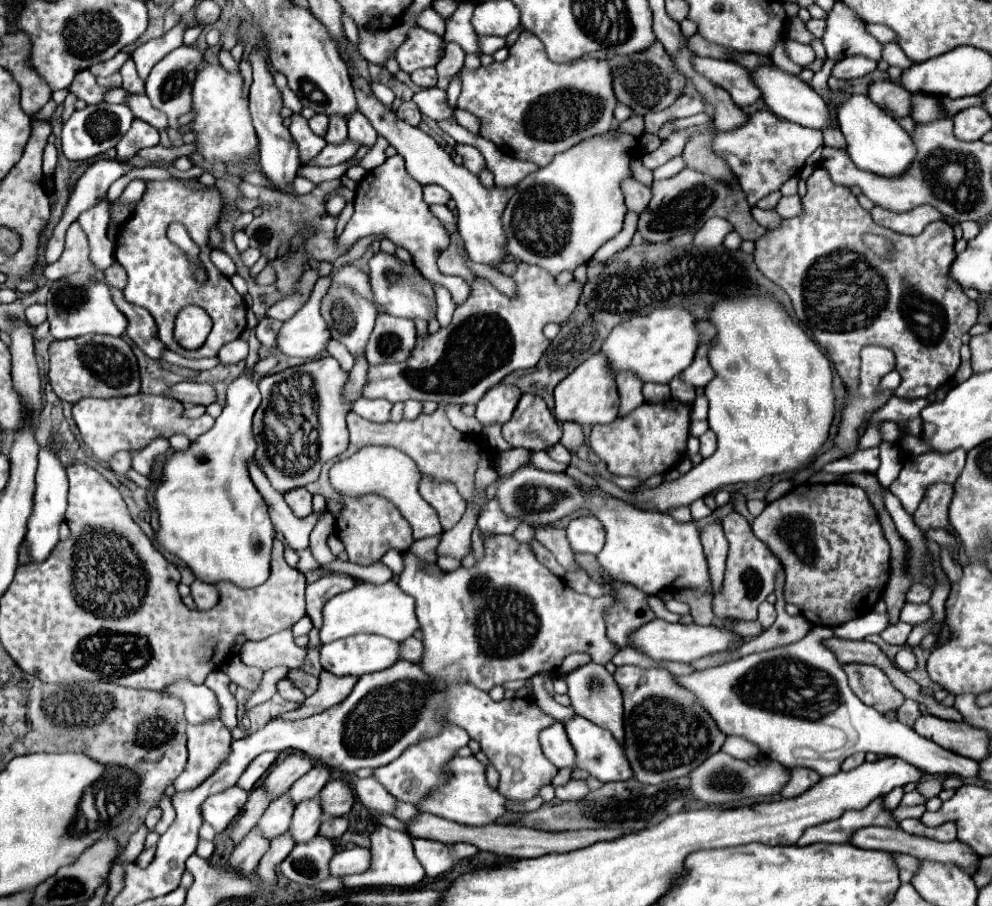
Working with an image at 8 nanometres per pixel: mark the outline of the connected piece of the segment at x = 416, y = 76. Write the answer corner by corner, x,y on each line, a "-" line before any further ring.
422,68
422,70
412,72
410,76
412,76
412,82
420,88
436,86
436,68

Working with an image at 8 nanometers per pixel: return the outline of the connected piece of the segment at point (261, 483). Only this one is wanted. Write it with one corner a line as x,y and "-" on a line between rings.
250,462
250,478
256,484
258,492
264,496
268,508
270,508
270,516
272,516
272,526
278,534
282,534
286,538
286,542
290,544
290,548
294,550
304,550
310,548
310,532
318,522
320,514
310,514
306,518
298,518
292,508
284,502
282,494
276,492
272,488
272,484
268,484
268,478
262,476
260,468

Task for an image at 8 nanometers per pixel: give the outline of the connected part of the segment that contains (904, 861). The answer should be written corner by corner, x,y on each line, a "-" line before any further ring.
896,854
896,864
900,868
900,880
902,882
910,882
920,866
920,862
908,854

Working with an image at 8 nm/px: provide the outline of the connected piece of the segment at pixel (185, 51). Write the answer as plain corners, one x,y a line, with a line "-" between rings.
180,46
172,50
168,56
164,56
148,74
146,80
146,94
152,100
152,106
156,106
160,112
168,116
168,126
178,128
178,116
190,112
190,96
192,96
192,82
196,78
196,72
202,64
202,52
192,46

